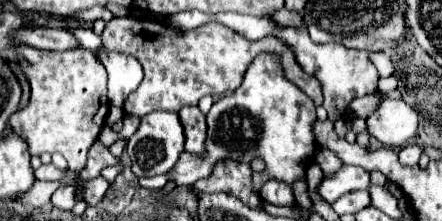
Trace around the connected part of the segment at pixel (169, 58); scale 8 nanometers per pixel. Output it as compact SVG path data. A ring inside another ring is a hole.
M114 17L110 23L106 23L100 37L102 37L102 47L106 51L128 53L136 57L144 67L144 79L140 87L124 103L126 115L144 117L152 111L180 111L186 105L198 105L198 101L206 95L216 97L234 91L242 83L242 77L250 61L264 49L278 49L286 77L294 81L302 91L306 91L306 95L314 101L316 107L322 105L320 81L312 75L306 75L294 63L294 51L288 45L280 43L280 39L276 37L250 41L244 35L216 21L180 33L168 25L164 27L164 23L160 21L152 21L152 19L138 21L136 17Z

